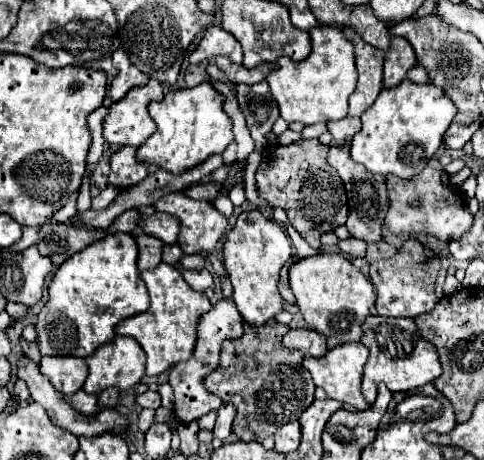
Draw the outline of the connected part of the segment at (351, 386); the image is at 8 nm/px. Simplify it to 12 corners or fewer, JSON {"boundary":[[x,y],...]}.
{"boundary":[[334,346],[304,368],[328,398],[366,410],[360,392],[368,348]]}

